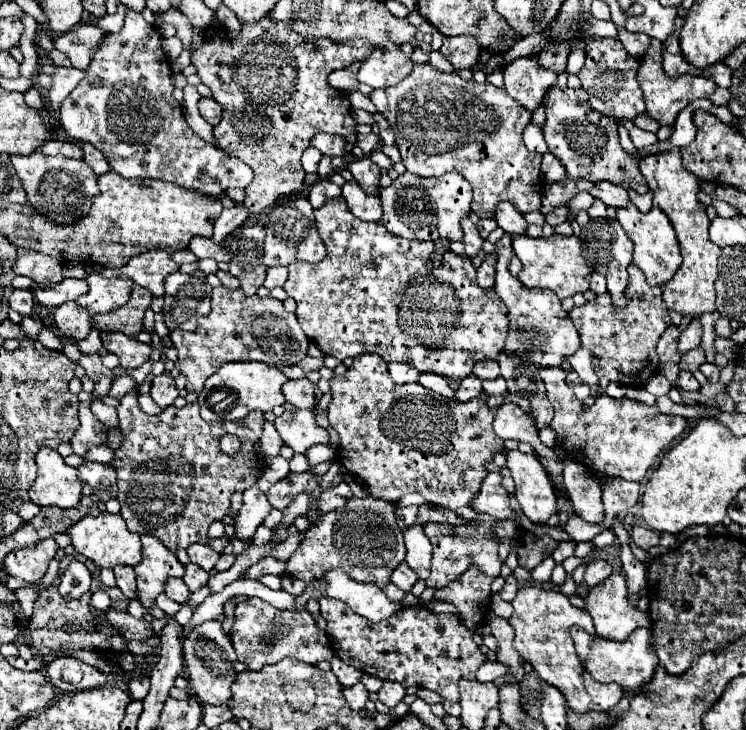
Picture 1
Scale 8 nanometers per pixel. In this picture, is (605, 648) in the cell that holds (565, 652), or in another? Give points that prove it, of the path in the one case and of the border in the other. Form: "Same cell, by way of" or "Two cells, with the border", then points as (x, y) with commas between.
Two cells, with the border (595, 635), (592, 636), (579, 626), (572, 626), (570, 628), (570, 634), (576, 647), (577, 655), (584, 663), (585, 669), (593, 677)

